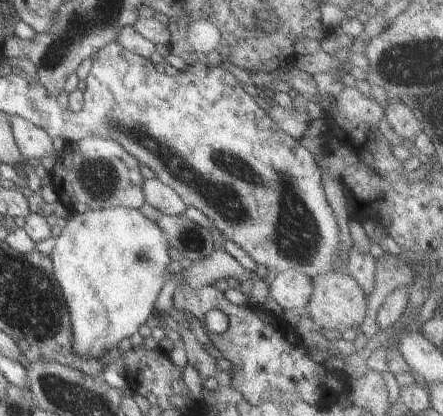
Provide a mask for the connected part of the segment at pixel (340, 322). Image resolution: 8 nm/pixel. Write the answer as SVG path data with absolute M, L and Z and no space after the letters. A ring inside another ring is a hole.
M328 272L315 275L310 278L310 281L311 294L300 311L309 315L313 325L325 329L339 329L339 331L361 326L367 311L368 299L351 277L340 272Z

